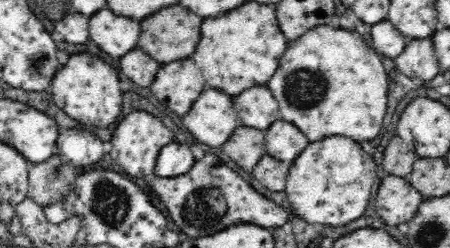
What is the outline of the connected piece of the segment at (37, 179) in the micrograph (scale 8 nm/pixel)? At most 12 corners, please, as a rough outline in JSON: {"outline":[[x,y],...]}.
{"outline":[[57,153],[30,163],[28,198],[58,201],[78,176]]}

